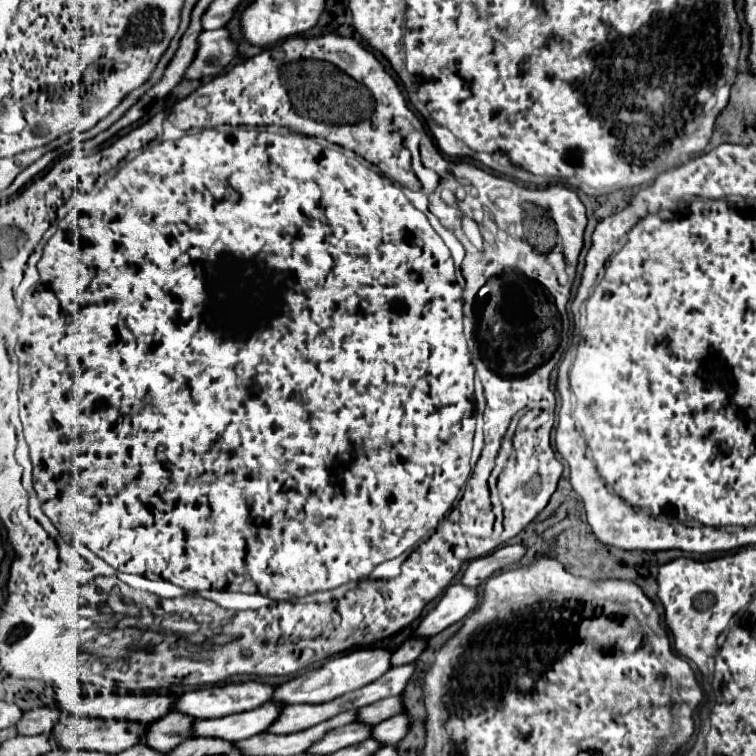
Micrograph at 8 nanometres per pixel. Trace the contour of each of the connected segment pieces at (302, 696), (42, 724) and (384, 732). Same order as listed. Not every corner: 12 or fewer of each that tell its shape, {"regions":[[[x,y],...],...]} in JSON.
{"regions":[[[353,649],[279,685],[273,701],[327,703],[391,669],[389,649]],[[51,707],[23,713],[19,735],[41,735],[53,731],[63,717]],[[403,711],[373,727],[373,737],[397,745],[411,729]]]}

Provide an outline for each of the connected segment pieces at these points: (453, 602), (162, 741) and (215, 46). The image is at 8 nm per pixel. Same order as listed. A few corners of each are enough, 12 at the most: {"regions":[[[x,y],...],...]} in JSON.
{"regions":[[[447,587],[415,635],[433,637],[479,605],[475,587]],[[179,711],[149,724],[143,743],[175,749],[191,737],[195,719]],[[229,29],[203,31],[187,79],[219,75],[237,55]]]}

